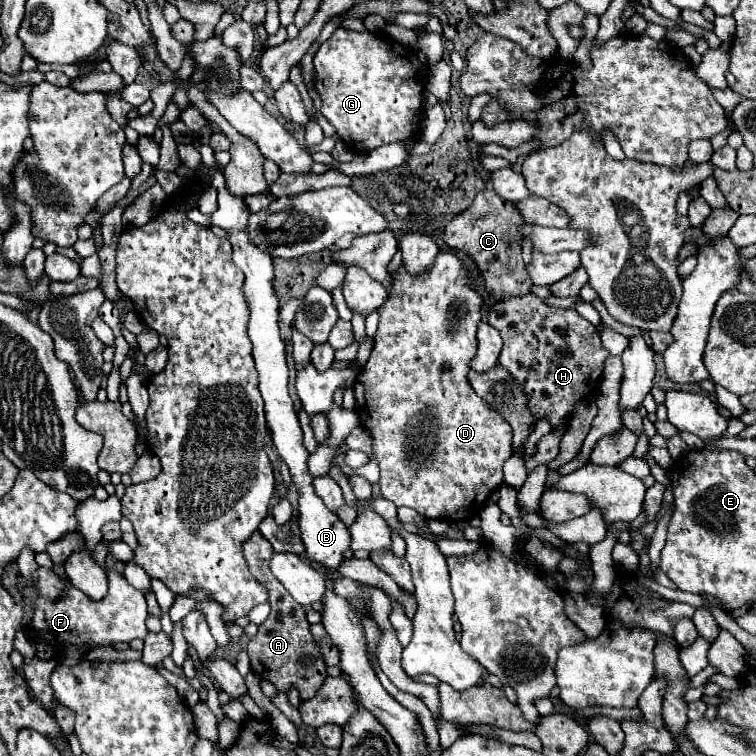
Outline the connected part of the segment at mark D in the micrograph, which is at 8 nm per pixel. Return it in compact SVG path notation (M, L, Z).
M441 250L433 262L431 268L427 268L421 274L409 274L407 268L401 264L395 272L389 272L391 278L391 292L387 302L377 310L379 312L379 328L375 334L375 346L371 352L369 362L365 364L365 368L361 368L355 384L353 384L353 392L355 392L355 412L361 418L363 428L367 428L373 436L373 450L381 468L381 494L383 498L391 500L397 508L399 506L409 506L413 510L417 510L419 514L427 516L427 518L437 518L437 520L469 520L467 516L461 514L469 514L475 508L475 514L483 508L485 500L489 498L489 494L503 482L503 462L513 454L511 450L511 438L513 438L513 430L511 426L503 420L503 416L499 416L493 408L489 408L489 404L485 404L485 400L481 400L475 390L471 388L467 374L469 374L469 362L475 358L477 354L477 324L481 322L481 306L483 306L483 298L477 292L477 288L473 286L471 278L469 278L469 268L451 252L451 250Z

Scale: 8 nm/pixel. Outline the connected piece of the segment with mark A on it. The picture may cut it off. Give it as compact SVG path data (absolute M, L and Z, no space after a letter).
M253 532L253 536L245 542L245 560L249 564L251 574L267 588L269 592L269 604L271 614L269 618L259 626L259 632L255 638L249 640L247 652L251 658L251 670L269 682L275 684L277 690L287 692L289 686L297 686L299 696L303 700L313 698L315 692L321 688L321 684L327 678L327 664L321 654L321 646L313 640L313 634L309 630L309 622L305 618L305 610L277 584L277 578L269 570L269 562L273 556L271 542L261 536L261 532Z

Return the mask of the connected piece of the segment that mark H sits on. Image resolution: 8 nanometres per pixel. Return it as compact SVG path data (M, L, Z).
M533 292L497 302L487 320L501 332L503 350L499 364L525 388L533 414L547 416L553 426L567 424L579 400L593 400L595 386L603 372L603 360L609 356L601 348L599 332L575 308L555 308L545 304Z

